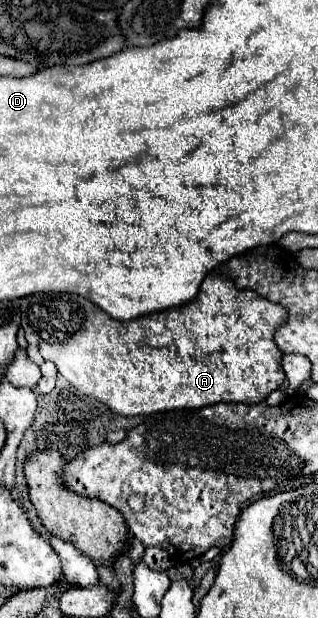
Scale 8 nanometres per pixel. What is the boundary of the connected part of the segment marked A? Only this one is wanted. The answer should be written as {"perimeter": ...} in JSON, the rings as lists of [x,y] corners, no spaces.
{"perimeter":[[[209,274],[199,288],[199,294],[193,302],[181,306],[181,308],[171,308],[165,312],[153,312],[147,316],[139,316],[135,320],[129,322],[119,322],[113,320],[109,314],[105,314],[99,306],[95,306],[93,302],[89,302],[83,296],[77,294],[61,294],[61,292],[53,292],[53,294],[35,294],[35,296],[25,296],[21,298],[21,328],[25,330],[25,338],[29,344],[35,344],[41,352],[41,356],[45,360],[51,360],[57,364],[57,370],[63,378],[67,378],[69,384],[73,384],[79,392],[103,402],[111,412],[119,414],[119,416],[139,416],[139,414],[155,414],[155,412],[167,412],[167,410],[183,410],[183,408],[203,408],[209,404],[219,404],[219,402],[243,402],[243,404],[259,404],[265,402],[265,398],[277,390],[283,380],[285,380],[285,372],[281,368],[281,358],[283,352],[277,348],[273,336],[275,330],[285,324],[287,320],[287,310],[281,304],[269,302],[263,296],[259,296],[257,292],[251,290],[237,290],[235,284],[227,278],[221,278],[217,274]]]}

